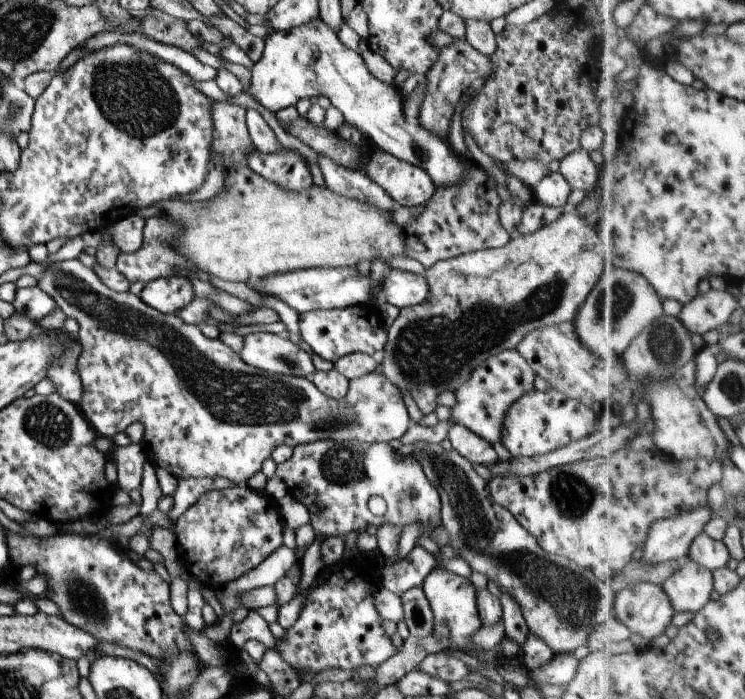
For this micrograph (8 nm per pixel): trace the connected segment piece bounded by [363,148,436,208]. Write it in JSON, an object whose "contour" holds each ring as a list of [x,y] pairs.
{"contour":[[[380,148],[372,154],[363,172],[386,190],[400,207],[420,206],[436,192],[433,180],[422,167],[400,160]]]}

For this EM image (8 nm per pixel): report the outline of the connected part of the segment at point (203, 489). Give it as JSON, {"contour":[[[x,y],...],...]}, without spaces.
{"contour":[[[186,478],[186,480],[177,480],[176,492],[174,492],[174,506],[167,512],[170,522],[177,522],[179,516],[182,516],[189,506],[192,506],[202,494],[212,490],[222,490],[234,486],[232,480],[228,478]]]}

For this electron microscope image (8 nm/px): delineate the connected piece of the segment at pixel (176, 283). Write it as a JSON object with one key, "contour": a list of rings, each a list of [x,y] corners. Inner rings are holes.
{"contour":[[[186,277],[156,278],[145,284],[140,300],[162,314],[177,314],[194,300],[194,288]]]}

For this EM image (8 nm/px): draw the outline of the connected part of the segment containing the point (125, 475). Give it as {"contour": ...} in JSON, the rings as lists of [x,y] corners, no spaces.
{"contour":[[[132,444],[130,450],[116,450],[111,455],[114,464],[118,468],[117,480],[120,489],[127,493],[130,490],[136,490],[141,485],[143,478],[144,464],[146,464],[146,457],[142,452],[141,446]]]}

